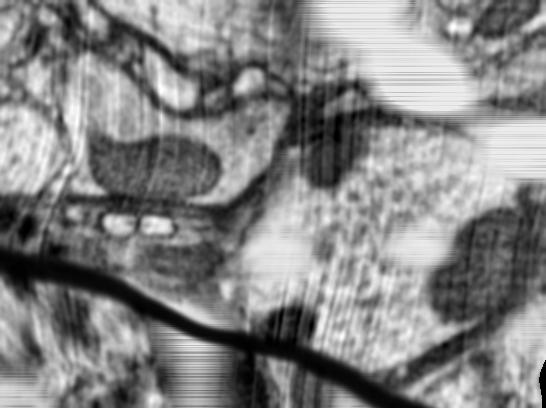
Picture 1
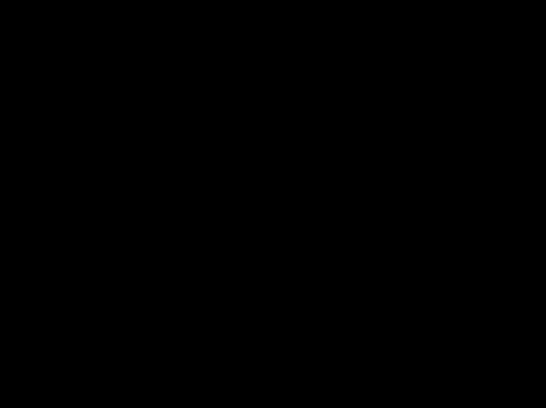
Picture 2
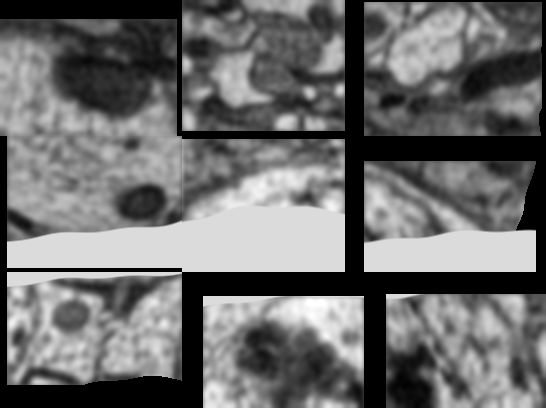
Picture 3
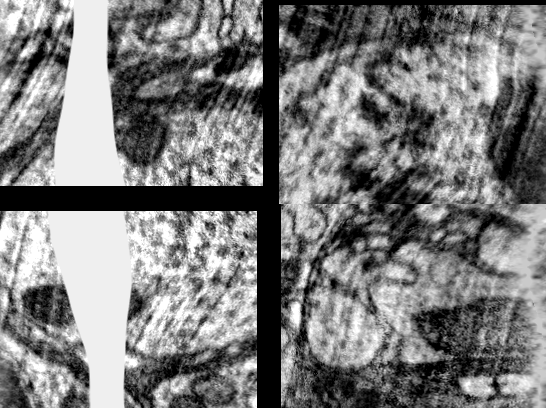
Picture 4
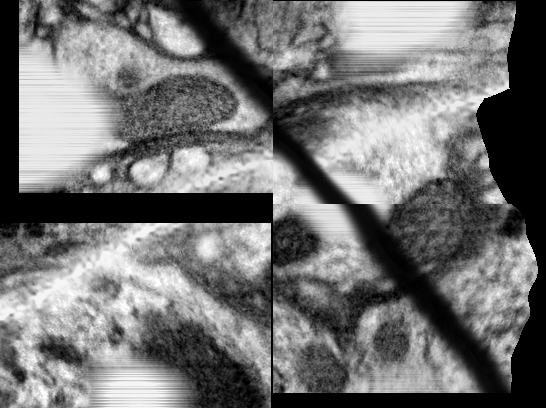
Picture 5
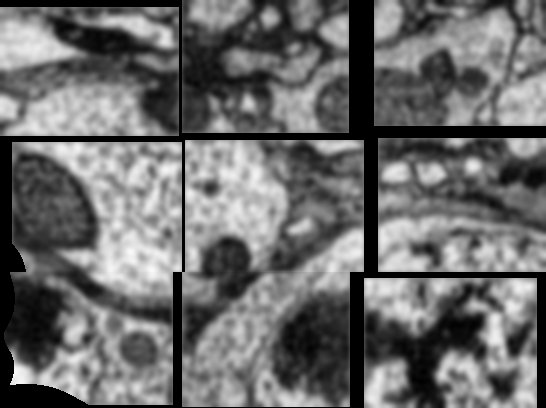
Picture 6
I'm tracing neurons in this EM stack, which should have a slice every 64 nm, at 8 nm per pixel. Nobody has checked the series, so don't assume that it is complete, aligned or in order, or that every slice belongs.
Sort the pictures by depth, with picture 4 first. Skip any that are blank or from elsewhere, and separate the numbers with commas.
4, 1, 5, 6, 3

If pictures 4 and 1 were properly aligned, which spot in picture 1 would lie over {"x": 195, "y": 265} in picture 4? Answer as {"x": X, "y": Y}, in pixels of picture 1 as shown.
{"x": 358, "y": 285}

